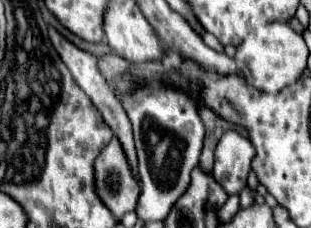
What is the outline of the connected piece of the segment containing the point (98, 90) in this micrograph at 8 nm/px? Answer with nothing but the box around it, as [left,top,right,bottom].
[49,29,139,179]

